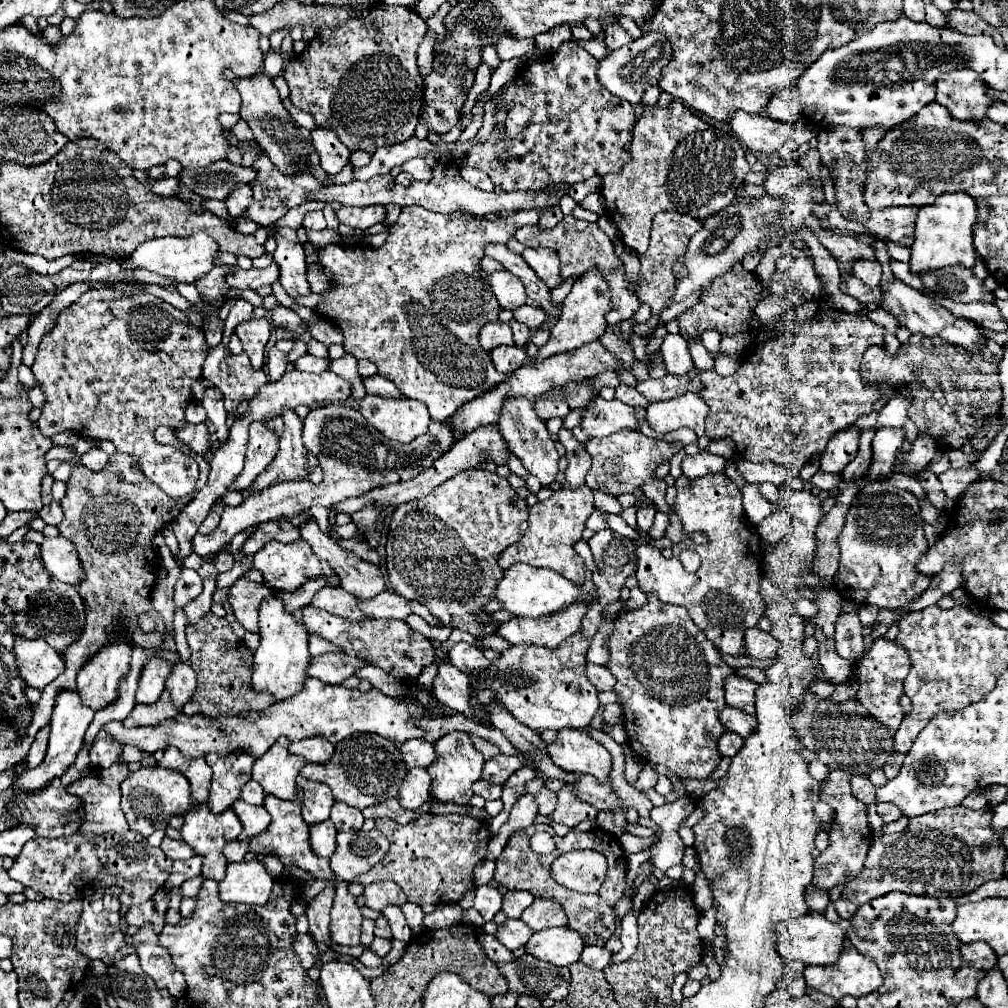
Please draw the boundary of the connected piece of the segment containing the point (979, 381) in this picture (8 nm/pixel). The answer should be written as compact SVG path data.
M914 334L908 344L900 346L896 356L890 356L884 346L870 346L860 364L860 376L864 376L864 382L880 388L876 412L884 406L884 400L894 396L910 398L908 416L918 430L928 432L940 448L958 450L982 430L988 418L1000 412L1002 404L998 378L1002 346L992 339L985 339L982 344L982 350L966 352L962 346L954 346L940 337Z

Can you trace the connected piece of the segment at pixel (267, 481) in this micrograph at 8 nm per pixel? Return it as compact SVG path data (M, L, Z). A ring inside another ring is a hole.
M284 406L282 410L284 420L284 434L280 440L280 452L274 458L272 466L252 486L248 486L246 492L262 492L264 488L278 484L278 482L290 482L290 480L308 480L308 450L302 444L302 420L294 412L294 408Z

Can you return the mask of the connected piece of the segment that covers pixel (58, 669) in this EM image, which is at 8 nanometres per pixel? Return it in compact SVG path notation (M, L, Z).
M16 638L14 654L18 674L28 688L44 690L58 674L64 672L64 662L60 654L52 646L48 646L42 638L38 640Z

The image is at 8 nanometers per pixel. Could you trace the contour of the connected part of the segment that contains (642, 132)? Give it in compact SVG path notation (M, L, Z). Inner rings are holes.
M674 100L670 110L650 106L644 108L642 118L632 130L632 158L624 170L618 174L604 174L602 176L602 196L606 200L608 218L618 226L620 240L638 254L644 254L650 240L650 226L654 214L660 210L678 212L692 216L696 220L706 220L708 216L720 212L736 198L736 188L744 182L744 176L750 172L750 164L746 162L746 152L742 150L740 142L724 130L718 130L692 114L680 100Z

